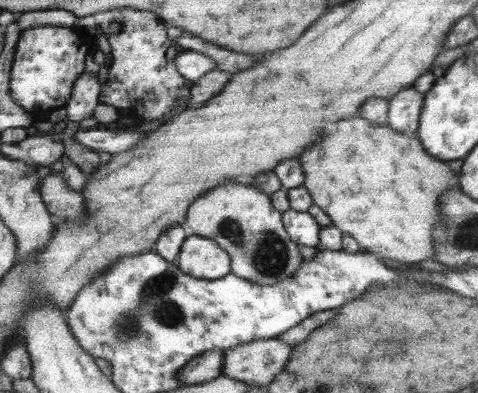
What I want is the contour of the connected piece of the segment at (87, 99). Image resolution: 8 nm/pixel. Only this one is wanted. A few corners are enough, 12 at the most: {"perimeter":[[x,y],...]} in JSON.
{"perimeter":[[85,71],[64,107],[65,121],[83,121],[100,105],[99,78]]}

